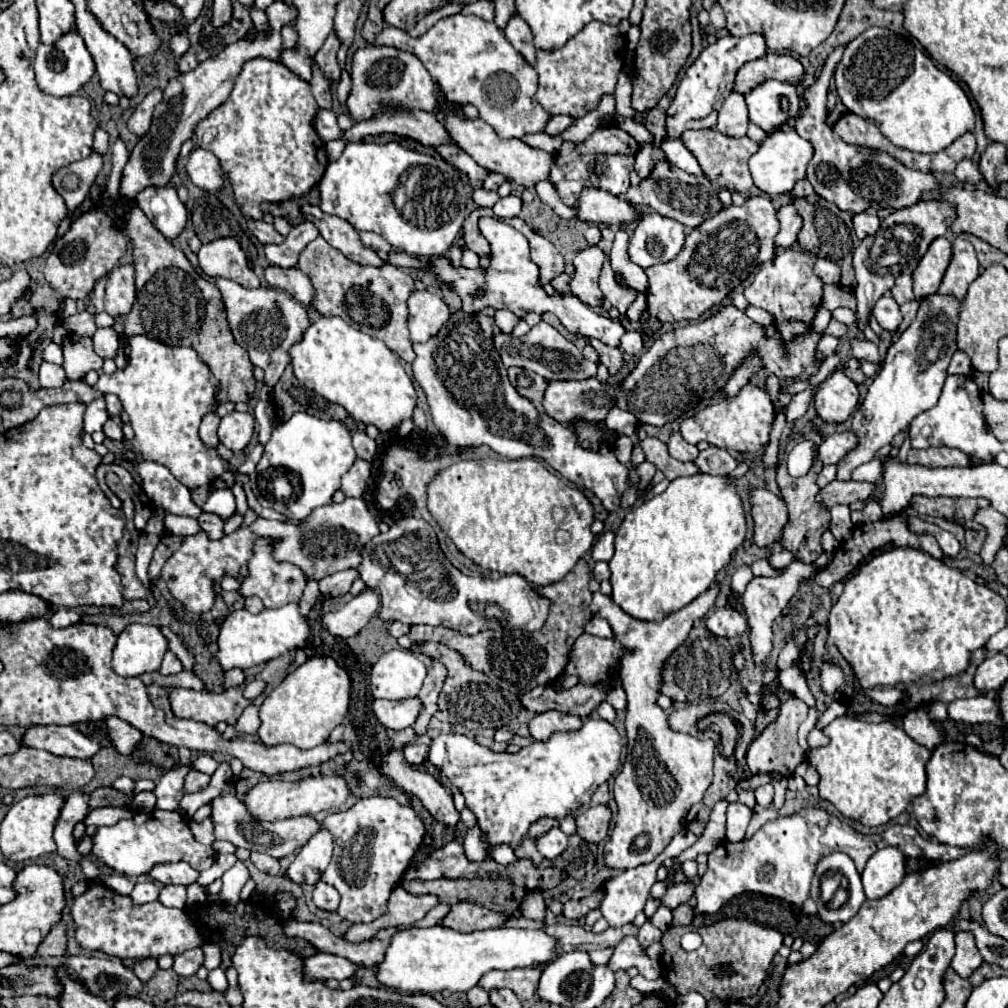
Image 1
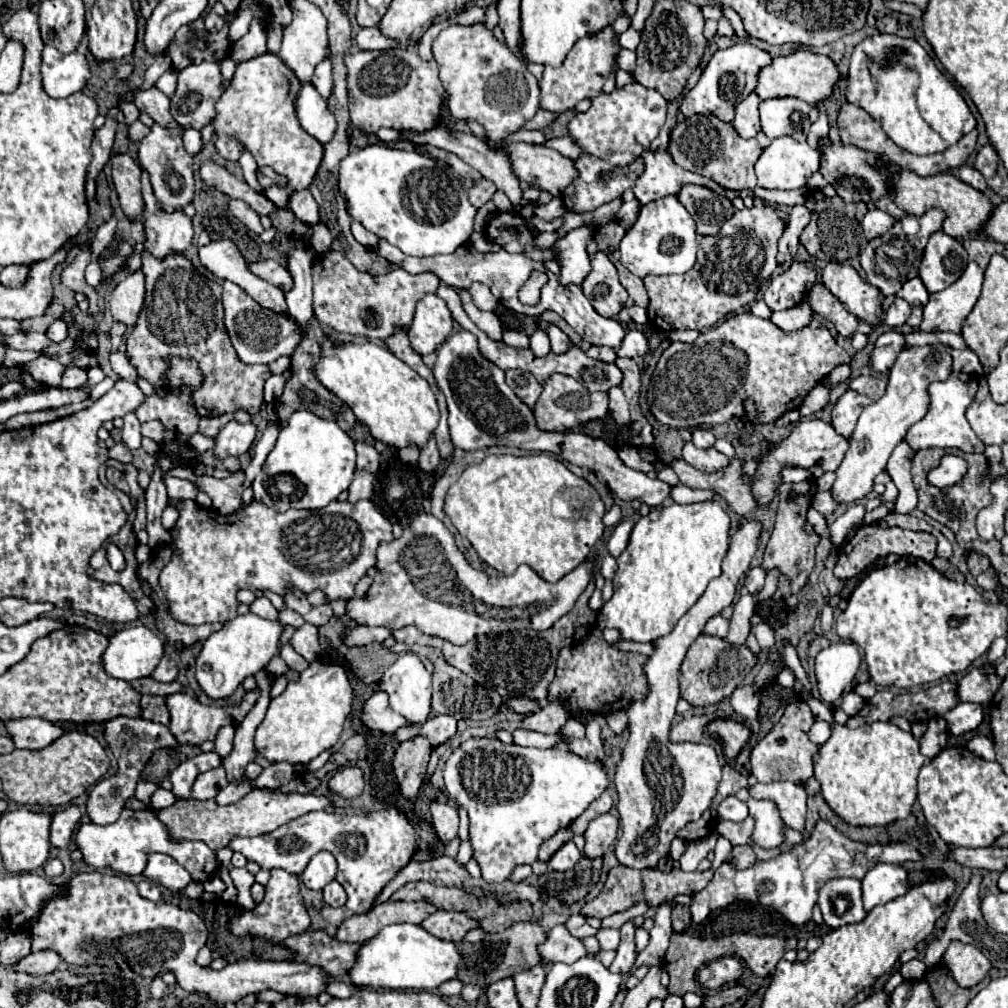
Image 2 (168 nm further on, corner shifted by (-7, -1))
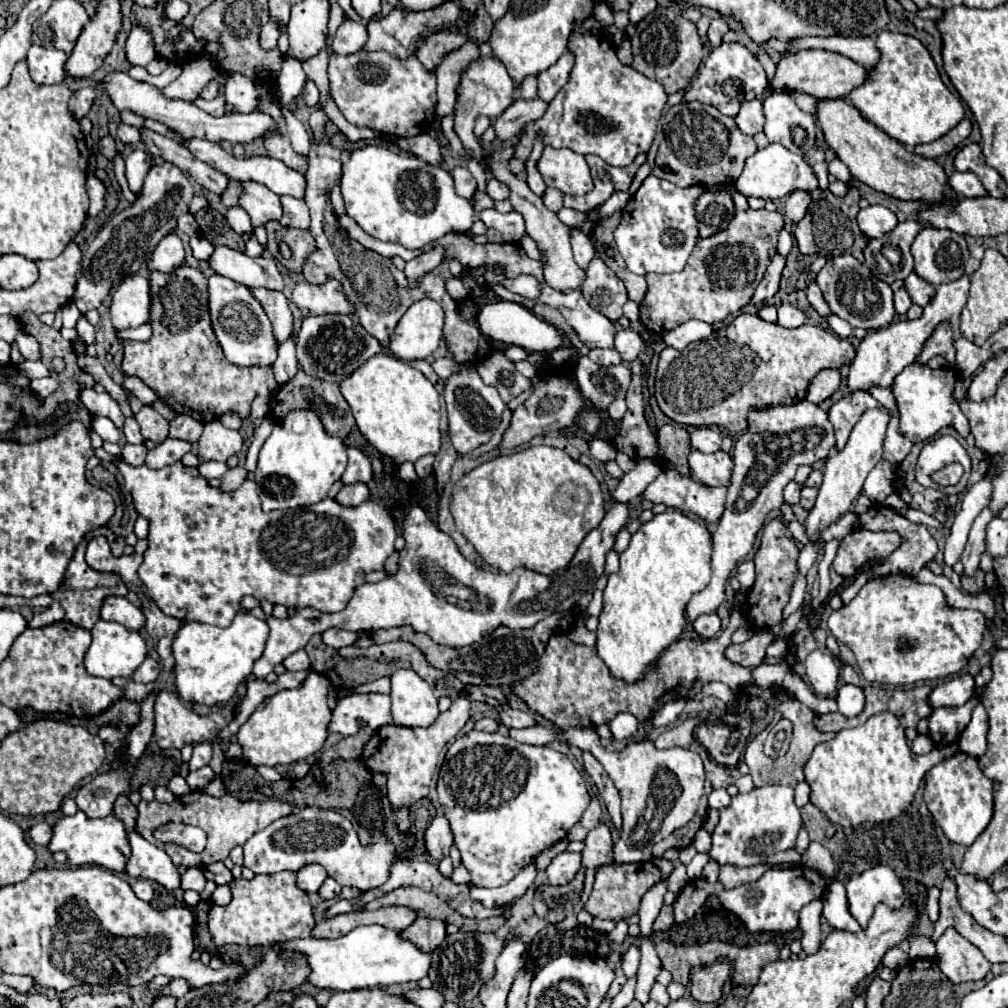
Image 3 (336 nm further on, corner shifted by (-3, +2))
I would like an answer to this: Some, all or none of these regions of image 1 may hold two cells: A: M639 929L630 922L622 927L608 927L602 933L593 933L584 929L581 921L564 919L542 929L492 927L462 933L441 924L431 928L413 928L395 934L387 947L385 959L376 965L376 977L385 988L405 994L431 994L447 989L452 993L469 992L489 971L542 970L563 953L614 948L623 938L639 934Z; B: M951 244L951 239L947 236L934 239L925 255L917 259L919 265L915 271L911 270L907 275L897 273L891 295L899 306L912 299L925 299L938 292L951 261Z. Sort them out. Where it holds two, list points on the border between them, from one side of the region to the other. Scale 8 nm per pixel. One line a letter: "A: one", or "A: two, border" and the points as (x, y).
A: two, border (544, 928), (548, 934), (558, 941), (557, 952), (559, 954)
B: two, border (910, 272), (912, 293), (916, 298)

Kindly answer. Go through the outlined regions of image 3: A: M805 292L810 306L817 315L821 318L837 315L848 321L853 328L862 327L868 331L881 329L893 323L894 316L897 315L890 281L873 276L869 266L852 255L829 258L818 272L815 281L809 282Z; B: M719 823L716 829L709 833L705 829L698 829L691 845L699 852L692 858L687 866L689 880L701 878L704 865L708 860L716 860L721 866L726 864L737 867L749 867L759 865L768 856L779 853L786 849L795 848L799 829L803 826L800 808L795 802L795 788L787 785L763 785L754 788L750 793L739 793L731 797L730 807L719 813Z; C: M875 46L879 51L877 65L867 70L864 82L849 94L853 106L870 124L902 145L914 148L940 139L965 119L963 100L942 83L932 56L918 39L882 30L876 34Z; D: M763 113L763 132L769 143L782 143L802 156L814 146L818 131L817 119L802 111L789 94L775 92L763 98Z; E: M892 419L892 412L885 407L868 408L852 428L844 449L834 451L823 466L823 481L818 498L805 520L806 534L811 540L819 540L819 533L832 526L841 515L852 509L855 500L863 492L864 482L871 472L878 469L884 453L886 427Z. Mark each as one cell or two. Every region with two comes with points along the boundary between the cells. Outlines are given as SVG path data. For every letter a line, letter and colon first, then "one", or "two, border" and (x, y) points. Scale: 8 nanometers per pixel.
A: two, border (815, 281), (829, 309), (833, 313)
B: two, border (711, 833), (709, 850), (706, 853), (699, 853)
C: one
D: one
E: one

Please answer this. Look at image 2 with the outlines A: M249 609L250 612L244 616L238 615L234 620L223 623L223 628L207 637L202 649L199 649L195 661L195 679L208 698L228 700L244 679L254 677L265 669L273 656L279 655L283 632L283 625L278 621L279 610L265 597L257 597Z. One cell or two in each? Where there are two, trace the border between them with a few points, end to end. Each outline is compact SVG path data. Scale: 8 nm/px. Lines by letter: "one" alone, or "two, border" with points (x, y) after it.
A: two, border (250, 611), (261, 617), (277, 621)

